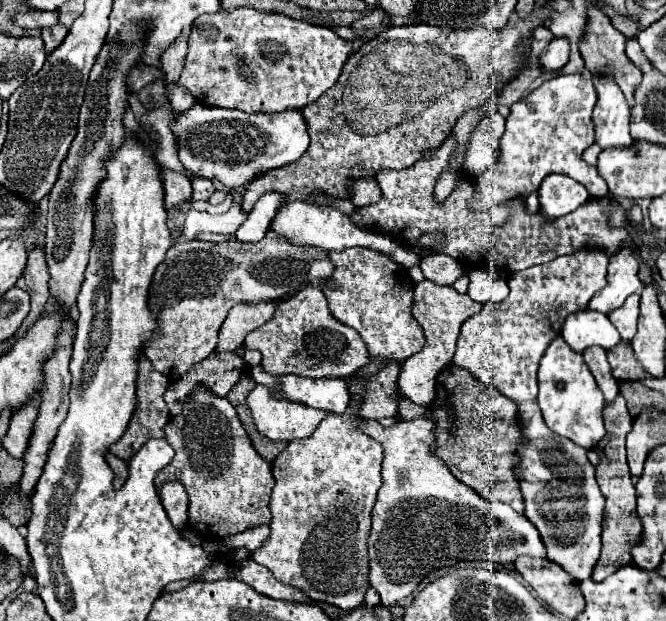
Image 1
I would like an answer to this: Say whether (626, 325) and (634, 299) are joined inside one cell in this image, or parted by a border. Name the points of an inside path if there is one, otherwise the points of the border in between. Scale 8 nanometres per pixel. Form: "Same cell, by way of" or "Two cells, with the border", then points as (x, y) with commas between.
Same cell, by way of (631, 312)

